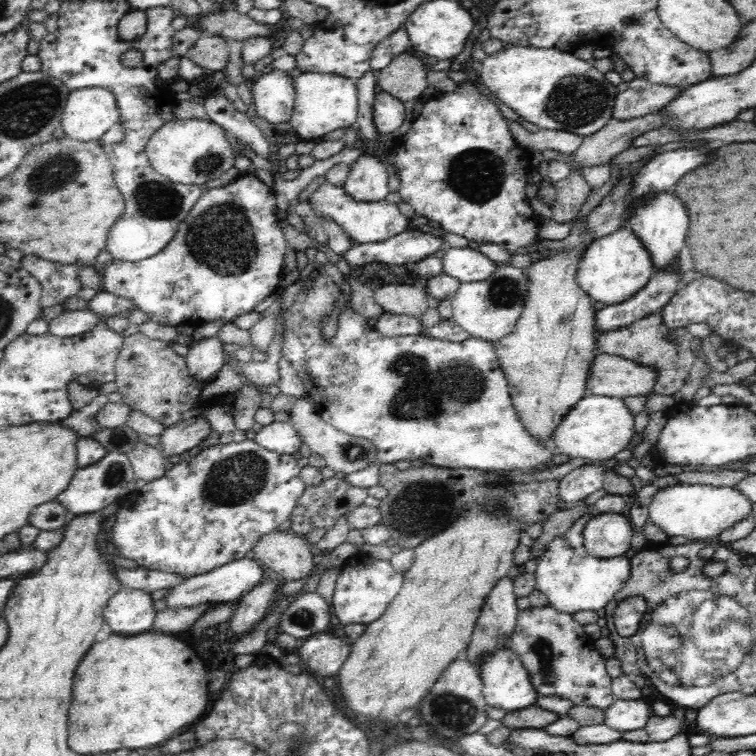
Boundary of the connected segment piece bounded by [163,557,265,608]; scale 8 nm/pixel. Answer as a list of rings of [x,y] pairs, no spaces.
[[[244,557],[224,564],[207,574],[186,577],[186,580],[170,588],[163,600],[170,608],[196,606],[204,603],[232,603],[252,590],[264,577],[264,570],[255,557]]]

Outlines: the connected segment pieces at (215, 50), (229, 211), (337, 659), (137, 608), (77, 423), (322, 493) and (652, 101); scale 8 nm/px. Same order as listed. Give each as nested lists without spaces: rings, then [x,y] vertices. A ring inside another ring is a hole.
[[[206,35],[186,51],[185,57],[198,66],[216,72],[224,70],[229,61],[228,40],[220,36]]]
[[[239,174],[227,186],[219,188],[210,188],[200,196],[200,200],[192,207],[186,219],[180,223],[179,232],[173,237],[158,254],[148,257],[144,260],[136,262],[124,262],[122,260],[113,259],[108,263],[104,270],[103,289],[116,296],[128,299],[134,304],[134,307],[142,312],[148,314],[151,321],[157,322],[162,326],[177,326],[185,323],[198,323],[198,322],[214,322],[214,320],[232,320],[254,310],[262,300],[268,298],[272,293],[276,293],[280,289],[280,280],[284,276],[284,253],[289,248],[284,231],[279,225],[279,208],[277,206],[277,198],[273,188],[263,183],[256,174]]]
[[[328,631],[301,640],[297,648],[299,660],[307,664],[308,672],[322,679],[338,674],[350,651],[351,642]]]
[[[126,589],[108,599],[102,616],[112,633],[140,634],[151,630],[156,608],[150,593],[142,589]]]
[[[98,393],[88,404],[68,415],[60,423],[62,426],[74,430],[79,437],[92,437],[94,433],[103,430],[102,425],[96,421],[96,414],[101,408],[104,408],[105,404],[108,404],[108,401],[107,395]]]
[[[335,477],[322,481],[320,486],[307,486],[306,489],[289,518],[292,522],[290,531],[298,533],[304,539],[308,536],[308,532],[316,527],[330,531],[340,516],[350,513],[358,506],[365,505],[365,499],[369,496],[367,488],[356,487],[348,483],[346,479]]]
[[[634,77],[630,86],[617,95],[612,117],[616,120],[628,120],[658,113],[664,106],[674,103],[681,92],[682,89],[678,86],[660,86],[651,84],[645,78]]]

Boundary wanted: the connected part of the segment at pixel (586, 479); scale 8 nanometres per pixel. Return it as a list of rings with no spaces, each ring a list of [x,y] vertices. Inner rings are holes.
[[[595,462],[590,466],[578,466],[558,481],[560,500],[569,504],[582,501],[603,487],[604,474],[612,462]]]

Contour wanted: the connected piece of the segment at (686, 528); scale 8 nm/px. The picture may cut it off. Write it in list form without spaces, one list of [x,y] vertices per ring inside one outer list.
[[[675,484],[662,488],[652,496],[648,506],[648,520],[672,536],[684,536],[687,540],[712,540],[729,526],[746,518],[752,512],[752,504],[735,486],[716,487],[707,484]]]

